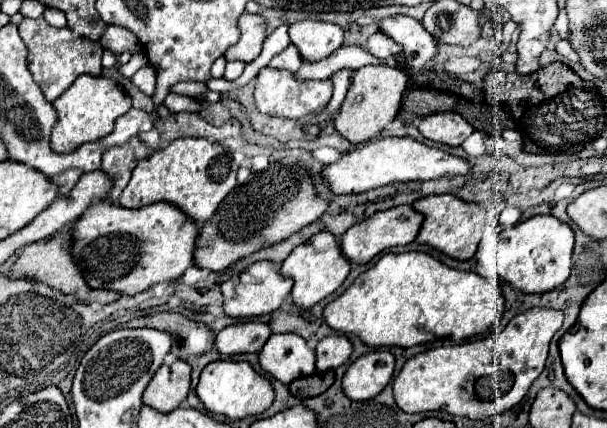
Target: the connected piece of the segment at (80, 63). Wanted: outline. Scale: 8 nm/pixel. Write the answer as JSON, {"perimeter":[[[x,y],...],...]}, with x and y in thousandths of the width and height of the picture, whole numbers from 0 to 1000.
{"perimeter":[[[41,42],[31,56],[31,79],[44,103],[44,154],[54,173],[58,192],[64,196],[68,215],[81,238],[94,234],[124,187],[130,173],[166,178],[166,107],[163,98],[124,84],[114,65],[87,65],[74,51],[74,42]]]}

